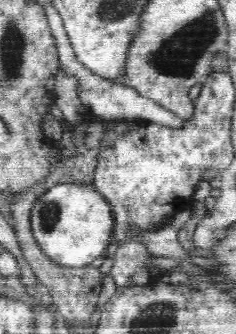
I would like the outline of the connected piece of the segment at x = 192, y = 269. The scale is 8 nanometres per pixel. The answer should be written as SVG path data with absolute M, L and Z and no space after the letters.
M189 211L178 212L178 215L172 220L168 226L164 226L162 230L157 232L139 232L136 226L130 228L130 237L138 237L143 240L144 245L148 247L148 251L153 256L164 258L172 258L178 262L177 266L182 270L185 270L188 275L192 277L200 277L205 274L204 269L201 266L192 262L192 257L185 250L178 241L178 231L182 230L186 223L192 218L192 214Z

